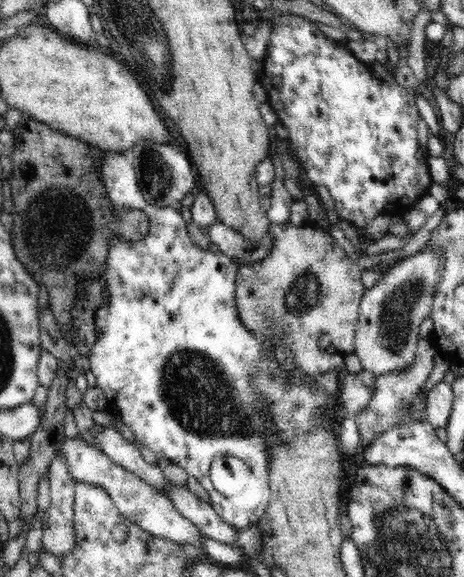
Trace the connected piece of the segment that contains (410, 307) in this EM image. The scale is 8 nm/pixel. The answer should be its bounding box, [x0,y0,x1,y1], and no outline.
[354,250,441,376]

